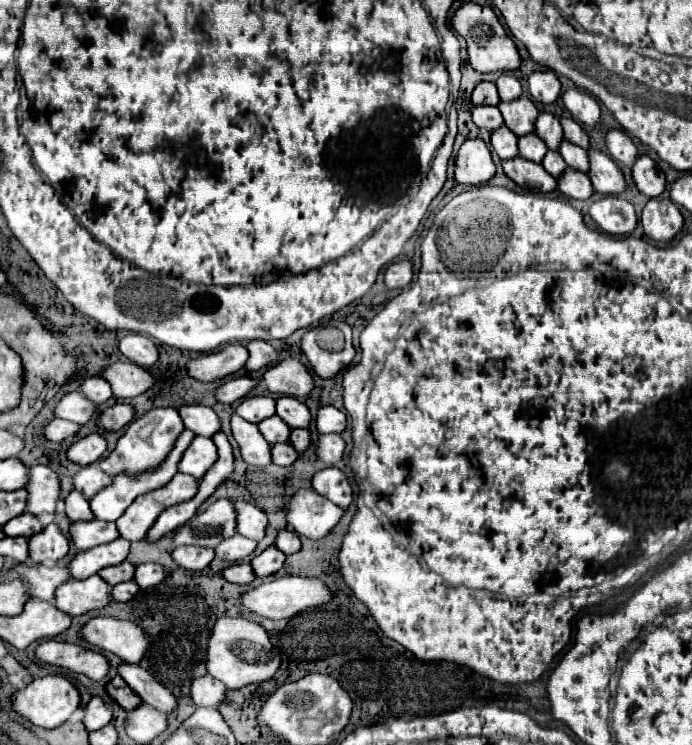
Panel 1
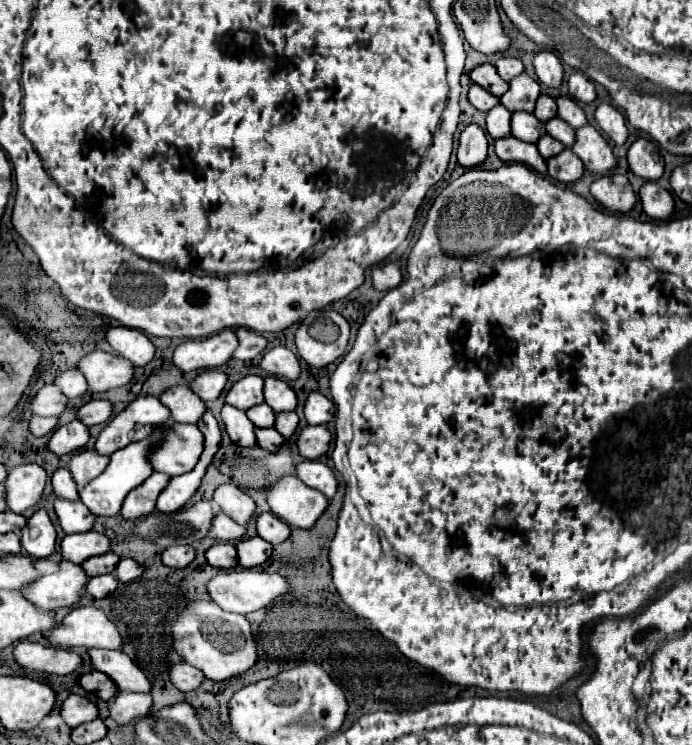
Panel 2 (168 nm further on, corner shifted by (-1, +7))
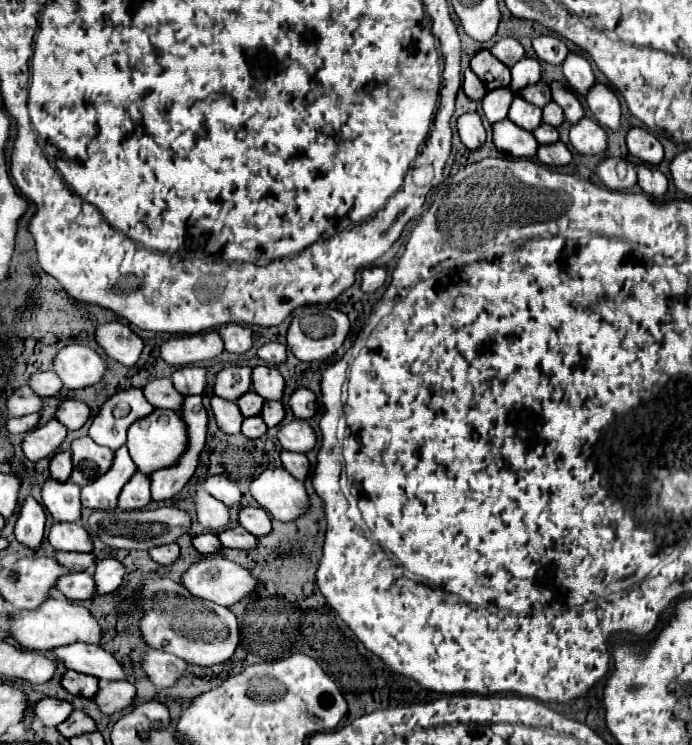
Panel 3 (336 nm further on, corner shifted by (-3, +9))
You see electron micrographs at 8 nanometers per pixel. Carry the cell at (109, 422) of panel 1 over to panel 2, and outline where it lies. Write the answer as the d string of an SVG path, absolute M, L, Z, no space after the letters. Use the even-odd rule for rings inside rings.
M91 400L79 410L79 420L85 426L103 424L113 416L113 404L109 400Z

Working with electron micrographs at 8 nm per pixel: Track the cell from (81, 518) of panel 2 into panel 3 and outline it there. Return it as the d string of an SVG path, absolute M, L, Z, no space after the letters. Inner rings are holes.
M47 478L41 486L43 506L49 510L53 520L61 522L77 522L81 518L81 502L79 502L79 486L71 480L59 482L55 478Z

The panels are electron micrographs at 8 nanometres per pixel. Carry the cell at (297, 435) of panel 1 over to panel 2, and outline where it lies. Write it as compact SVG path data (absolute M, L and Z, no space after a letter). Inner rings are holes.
M293 412L293 414L277 414L275 430L277 430L279 434L283 434L283 438L289 440L289 438L295 434L297 424L299 424L299 418L297 418L295 412Z

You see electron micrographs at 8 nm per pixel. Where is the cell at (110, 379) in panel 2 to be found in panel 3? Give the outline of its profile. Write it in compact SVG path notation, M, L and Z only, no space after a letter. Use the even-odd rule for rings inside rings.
M69 344L55 354L51 370L61 378L63 388L77 390L97 384L105 372L105 364L89 346Z

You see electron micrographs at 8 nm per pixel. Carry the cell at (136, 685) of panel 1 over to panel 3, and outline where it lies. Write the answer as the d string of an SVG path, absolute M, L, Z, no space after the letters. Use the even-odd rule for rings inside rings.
M73 642L51 650L53 658L63 662L65 670L75 670L81 674L95 676L99 680L123 680L125 672L109 652L101 650L99 644Z

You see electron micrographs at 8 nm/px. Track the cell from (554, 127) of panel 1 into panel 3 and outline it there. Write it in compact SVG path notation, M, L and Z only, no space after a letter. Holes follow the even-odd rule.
M535 82L535 84L529 84L525 88L519 88L517 96L525 98L527 102L531 102L531 104L535 104L539 108L543 108L551 100L551 92L549 92L547 86L549 84L545 84L545 82Z

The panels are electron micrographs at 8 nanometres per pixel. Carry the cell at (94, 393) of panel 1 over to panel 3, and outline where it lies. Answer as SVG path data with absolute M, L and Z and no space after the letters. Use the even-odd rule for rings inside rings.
M51 370L49 372L37 372L33 374L29 380L27 380L27 386L37 392L39 396L57 396L59 390L63 388L61 380L57 380L57 374L53 374Z

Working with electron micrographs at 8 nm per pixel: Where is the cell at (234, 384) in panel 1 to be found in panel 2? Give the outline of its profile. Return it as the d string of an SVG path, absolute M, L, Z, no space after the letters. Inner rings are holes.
M205 370L203 374L199 374L193 382L191 382L191 390L203 398L205 402L209 400L217 400L223 392L223 388L227 386L227 374L221 370Z

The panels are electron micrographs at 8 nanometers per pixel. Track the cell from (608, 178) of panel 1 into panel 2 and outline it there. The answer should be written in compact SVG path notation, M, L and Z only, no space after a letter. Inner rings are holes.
M591 124L577 130L577 142L573 146L573 152L583 160L585 168L591 174L609 176L617 168L617 158L613 156L609 142Z

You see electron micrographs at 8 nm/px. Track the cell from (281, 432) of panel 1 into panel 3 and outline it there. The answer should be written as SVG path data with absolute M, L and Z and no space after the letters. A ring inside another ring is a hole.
M249 390L237 398L237 406L243 416L259 416L263 402L265 400L261 400L261 396L257 396L257 392L253 392L253 390Z

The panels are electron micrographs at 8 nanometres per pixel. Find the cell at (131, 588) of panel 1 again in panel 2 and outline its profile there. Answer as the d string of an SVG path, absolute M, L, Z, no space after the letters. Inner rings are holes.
M113 574L107 576L95 576L87 582L87 592L93 594L95 598L107 598L109 594L113 594L119 586L119 580L113 578Z

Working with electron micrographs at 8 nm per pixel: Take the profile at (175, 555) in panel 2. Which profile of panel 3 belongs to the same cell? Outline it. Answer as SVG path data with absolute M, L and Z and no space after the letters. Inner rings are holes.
M163 544L163 546L155 546L149 550L149 556L157 562L157 564L173 564L173 560L177 560L177 552L179 546L177 544Z

